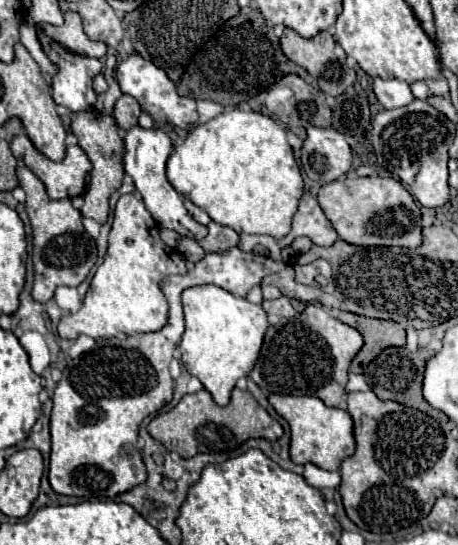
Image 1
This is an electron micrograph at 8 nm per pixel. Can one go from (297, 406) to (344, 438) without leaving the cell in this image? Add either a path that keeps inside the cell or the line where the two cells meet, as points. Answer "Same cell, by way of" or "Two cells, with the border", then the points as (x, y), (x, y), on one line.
Same cell, by way of (324, 430)

